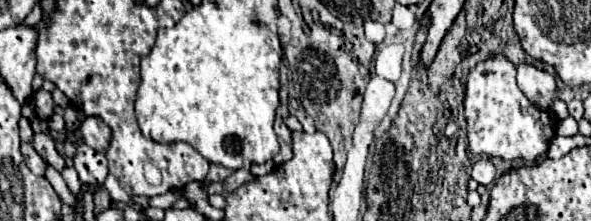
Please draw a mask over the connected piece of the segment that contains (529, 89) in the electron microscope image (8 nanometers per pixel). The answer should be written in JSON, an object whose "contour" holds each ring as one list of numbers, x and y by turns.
{"contour":[[521,63,517,67,517,85,519,89,543,109,553,107,555,99,555,77,531,63]]}

